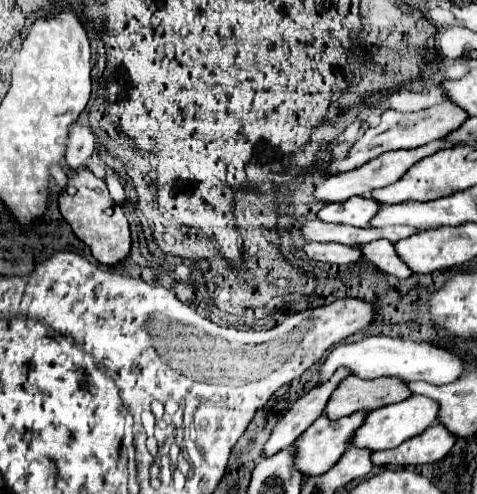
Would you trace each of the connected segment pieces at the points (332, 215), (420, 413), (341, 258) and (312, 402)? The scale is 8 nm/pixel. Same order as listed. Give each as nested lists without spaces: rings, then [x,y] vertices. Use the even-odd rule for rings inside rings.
[[[352,197],[344,203],[330,203],[318,211],[318,219],[324,223],[346,223],[352,227],[368,227],[370,219],[380,209],[374,199]]]
[[[412,395],[400,403],[388,405],[388,407],[380,407],[372,413],[366,415],[364,423],[356,429],[356,435],[352,435],[352,443],[350,447],[356,449],[370,449],[370,451],[380,451],[380,449],[392,449],[400,443],[404,443],[410,437],[420,435],[424,429],[428,429],[438,415],[438,407],[436,403],[432,403],[432,399],[422,397],[422,395]]]
[[[306,243],[304,245],[304,253],[308,259],[320,261],[320,263],[328,263],[328,265],[346,265],[346,263],[354,263],[360,259],[360,251],[356,251],[354,247],[348,245],[326,245],[326,243]]]
[[[340,369],[332,375],[328,383],[314,387],[312,391],[302,395],[298,401],[294,401],[290,409],[280,417],[280,421],[272,427],[272,433],[262,447],[262,457],[272,457],[284,451],[300,433],[304,433],[324,413],[324,407],[332,391],[344,377],[348,377],[348,371]]]

